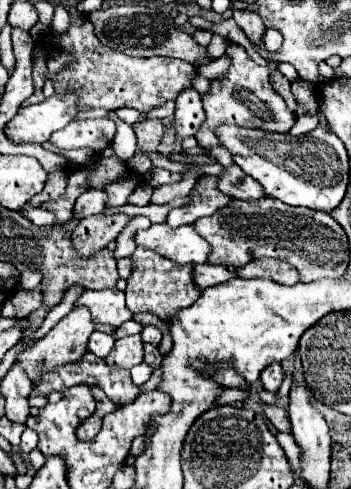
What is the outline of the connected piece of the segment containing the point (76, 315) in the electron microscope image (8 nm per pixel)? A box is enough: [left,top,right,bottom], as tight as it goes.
[16,307,96,381]

